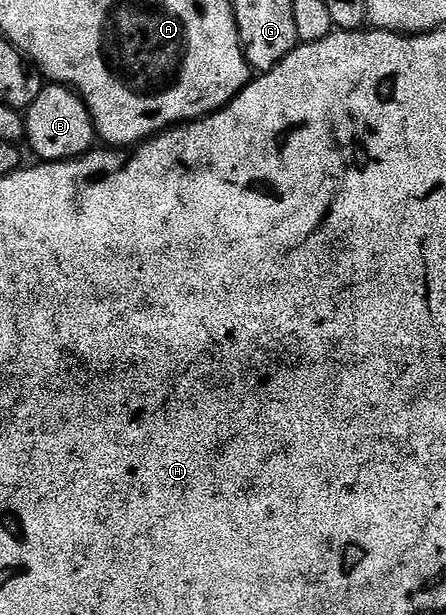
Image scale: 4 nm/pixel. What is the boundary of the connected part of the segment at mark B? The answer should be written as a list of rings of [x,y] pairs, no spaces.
[[[61,84],[43,85],[40,96],[25,111],[26,136],[34,149],[35,159],[42,162],[67,162],[69,158],[81,158],[96,146],[94,121],[88,112],[85,101],[76,91]]]

